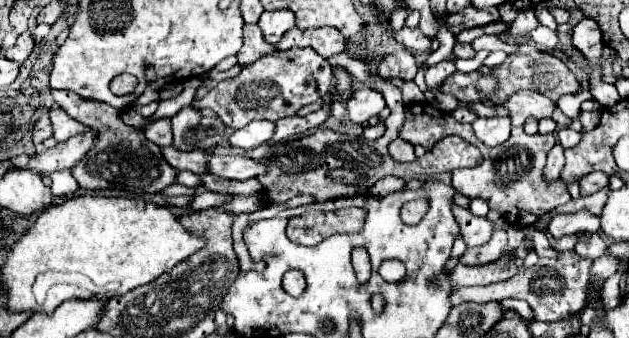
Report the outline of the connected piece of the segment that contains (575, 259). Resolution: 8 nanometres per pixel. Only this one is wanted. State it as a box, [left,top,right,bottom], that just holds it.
[450,251,592,321]

